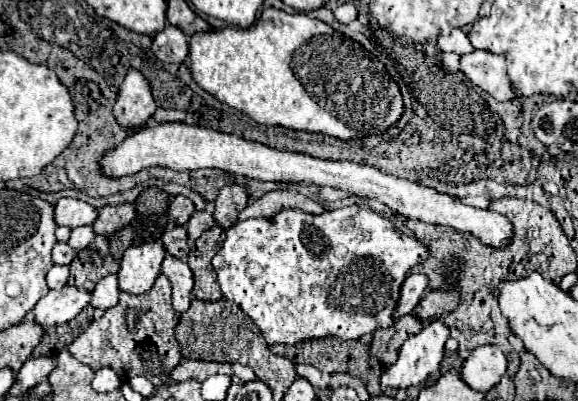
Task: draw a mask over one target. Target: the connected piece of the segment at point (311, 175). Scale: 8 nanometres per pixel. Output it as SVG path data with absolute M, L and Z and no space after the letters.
M148 123L146 127L134 131L122 145L118 145L112 153L106 153L100 161L104 175L110 177L122 177L138 173L140 169L160 165L174 171L188 171L188 169L200 169L200 167L214 167L222 169L226 173L242 175L248 179L258 181L288 181L288 183L306 183L306 185L326 185L340 191L346 191L348 195L358 195L366 199L376 199L390 207L392 211L408 217L408 219L420 219L424 223L438 223L454 227L456 231L466 231L476 235L484 245L490 247L504 247L508 245L512 237L512 223L490 209L476 209L462 205L454 197L446 193L438 193L436 189L410 183L406 179L398 179L392 175L386 175L374 167L350 163L350 161L324 161L314 159L304 153L292 153L292 151L278 151L272 147L266 147L256 141L246 141L238 135L228 135L214 131L210 127L200 125L186 125L186 123Z

